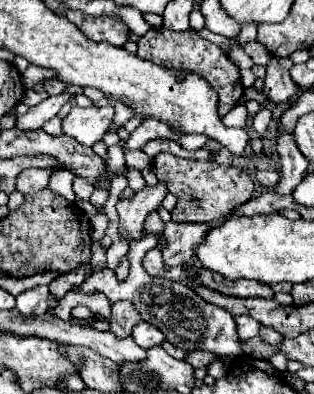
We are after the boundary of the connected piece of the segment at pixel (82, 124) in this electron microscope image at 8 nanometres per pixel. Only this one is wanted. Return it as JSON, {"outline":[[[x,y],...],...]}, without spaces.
{"outline":[[[72,106],[68,116],[62,120],[62,132],[78,140],[82,146],[94,146],[112,126],[112,116],[114,116],[112,106],[106,108]]]}

